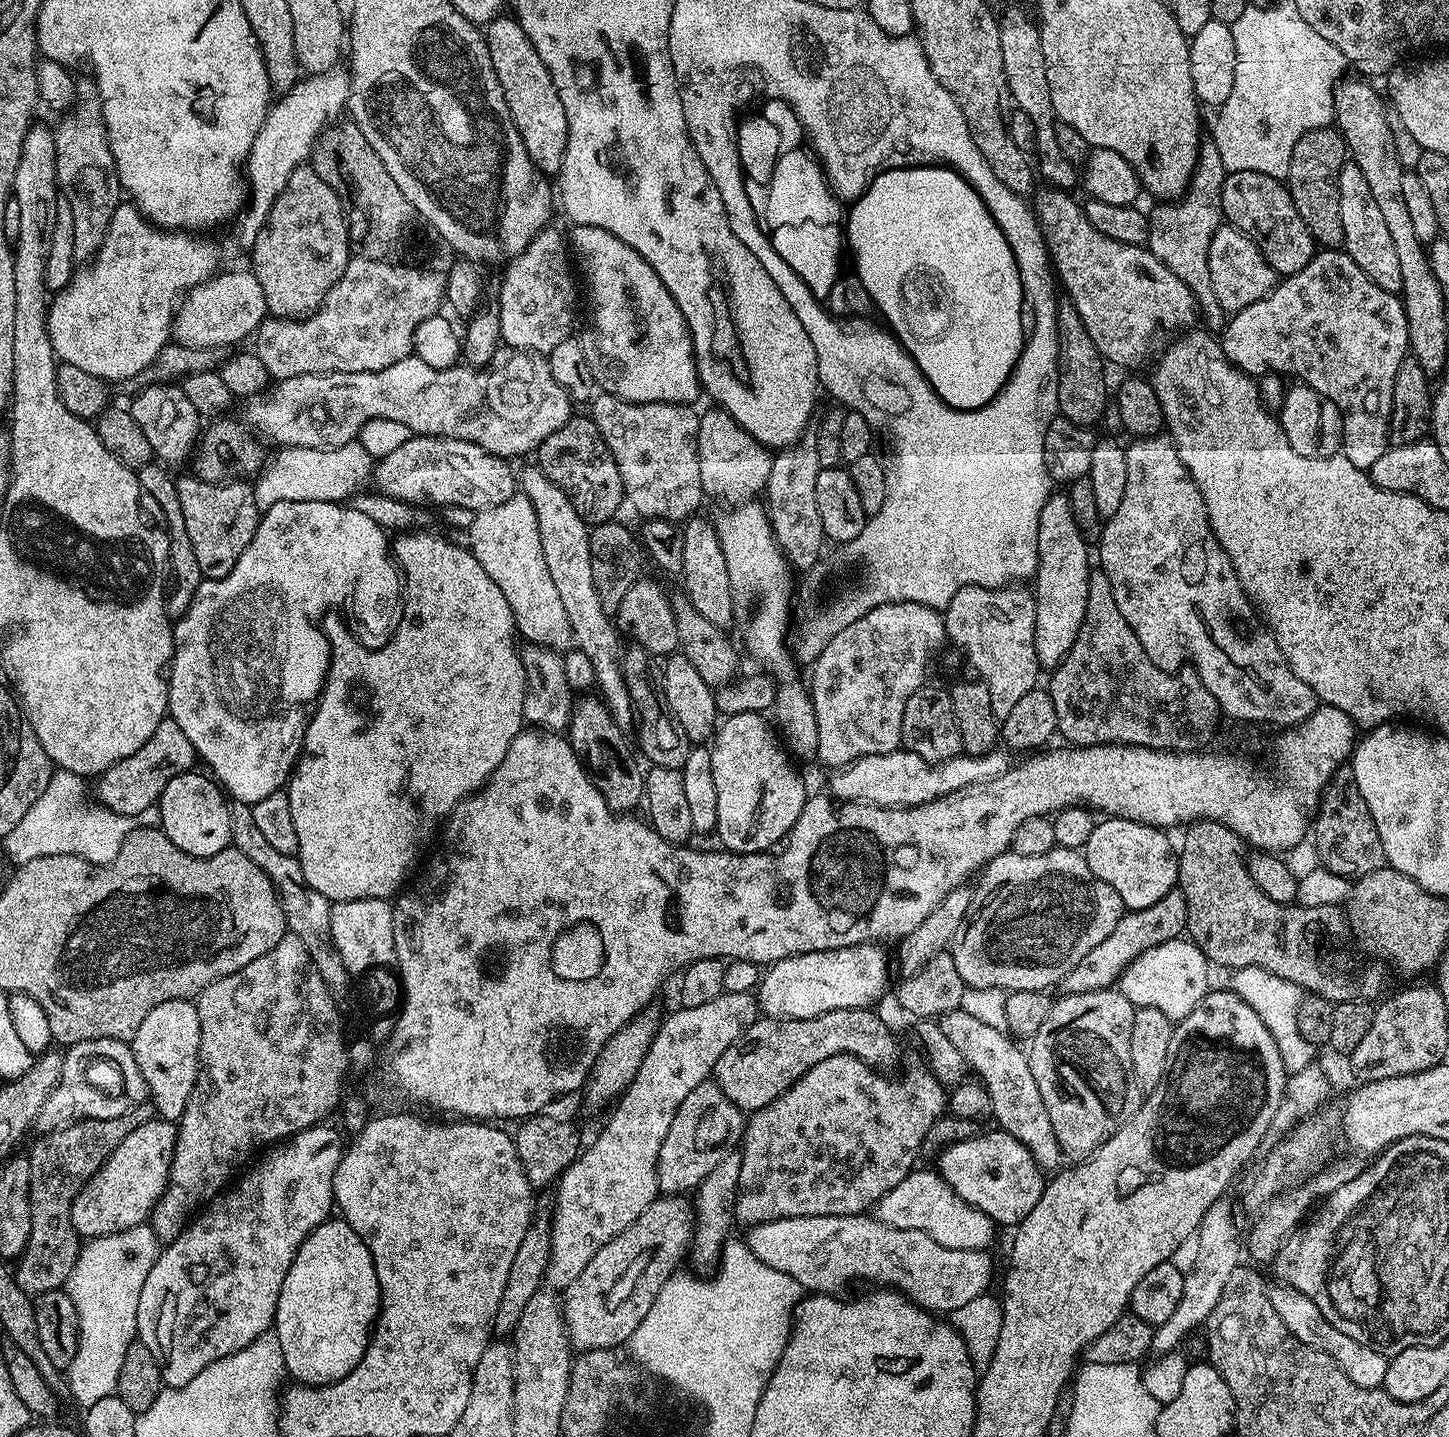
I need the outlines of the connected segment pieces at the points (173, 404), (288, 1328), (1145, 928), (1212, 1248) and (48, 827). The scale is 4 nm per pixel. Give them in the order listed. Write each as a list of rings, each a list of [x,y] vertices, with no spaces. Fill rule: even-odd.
[[[155,382],[149,388],[144,388],[130,403],[130,411],[134,422],[146,434],[152,447],[152,455],[157,461],[165,465],[180,464],[191,457],[198,444],[198,437],[202,432],[202,417],[198,410],[186,398],[183,387],[172,382]]]
[[[342,1218],[324,1220],[302,1242],[278,1294],[274,1331],[278,1342],[282,1342],[285,1373],[293,1381],[314,1385],[333,1384],[346,1378],[350,1370],[362,1362],[379,1315],[378,1274],[366,1242],[362,1242],[362,1238],[358,1238],[358,1234],[354,1234],[354,1230]]]
[[[1178,890],[1166,894],[1166,898],[1158,898],[1154,906],[1143,908],[1137,912],[1125,911],[1124,917],[1114,926],[1114,934],[1110,938],[1105,938],[1103,942],[1098,942],[1070,974],[1062,982],[1065,993],[1073,992],[1098,992],[1101,988],[1112,988],[1120,979],[1120,975],[1146,950],[1154,946],[1162,946],[1162,942],[1179,940],[1185,935],[1188,926],[1188,915],[1186,914],[1186,898]]]
[[[1221,1198],[1206,1210],[1198,1229],[1198,1241],[1196,1257],[1192,1260],[1192,1269],[1187,1269],[1184,1285],[1182,1286],[1182,1302],[1178,1302],[1178,1310],[1166,1318],[1166,1322],[1155,1325],[1152,1334],[1151,1351],[1156,1354],[1174,1352],[1181,1347],[1180,1343],[1195,1330],[1196,1327],[1207,1325],[1208,1316],[1218,1306],[1218,1298],[1222,1298],[1222,1290],[1230,1274],[1234,1274],[1236,1268],[1241,1267],[1240,1252],[1242,1256],[1242,1244],[1236,1239],[1241,1239],[1242,1232],[1236,1229],[1236,1220],[1232,1217],[1232,1208],[1227,1204],[1227,1199]]]
[[[53,771],[48,791],[44,792],[26,810],[22,822],[14,826],[3,838],[4,852],[13,860],[13,865],[19,866],[30,862],[33,856],[80,856],[91,864],[109,864],[118,858],[126,838],[134,830],[134,820],[131,816],[123,816],[112,812],[109,808],[83,808],[84,796],[80,791],[85,781],[72,772]]]

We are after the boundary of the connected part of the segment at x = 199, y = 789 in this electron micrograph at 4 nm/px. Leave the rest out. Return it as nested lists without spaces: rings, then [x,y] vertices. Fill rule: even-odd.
[[[183,772],[178,774],[178,778],[170,778],[170,782],[166,782],[166,790],[162,790],[158,801],[158,826],[166,838],[178,846],[178,850],[186,850],[186,854],[195,856],[213,856],[232,843],[230,804],[219,783],[211,775],[201,772]]]

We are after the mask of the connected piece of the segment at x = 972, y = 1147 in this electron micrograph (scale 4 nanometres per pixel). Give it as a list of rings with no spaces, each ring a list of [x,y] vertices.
[[[993,1130],[983,1136],[955,1141],[939,1153],[938,1171],[943,1180],[966,1202],[982,1210],[997,1225],[1019,1225],[1038,1206],[1046,1183],[1039,1162],[1009,1132]]]

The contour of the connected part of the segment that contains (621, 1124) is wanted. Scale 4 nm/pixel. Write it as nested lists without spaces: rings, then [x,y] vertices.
[[[726,992],[713,998],[703,1006],[693,1008],[677,1007],[663,1017],[660,1028],[656,1031],[654,1042],[650,1042],[650,1050],[646,1050],[646,1058],[642,1058],[642,1066],[638,1066],[638,1074],[628,1083],[623,1095],[615,1101],[611,1109],[612,1117],[604,1124],[604,1129],[596,1136],[592,1145],[581,1151],[578,1159],[561,1174],[554,1188],[554,1207],[552,1217],[552,1257],[548,1263],[546,1284],[549,1289],[563,1290],[586,1270],[590,1258],[606,1246],[626,1226],[635,1222],[646,1209],[656,1201],[660,1192],[658,1182],[658,1150],[662,1150],[662,1142],[670,1130],[670,1122],[674,1122],[674,1114],[678,1114],[678,1106],[688,1097],[690,1090],[712,1076],[714,1066],[722,1054],[726,1054],[726,1046],[730,1046],[747,1028],[758,1019],[758,1000],[752,992]]]

